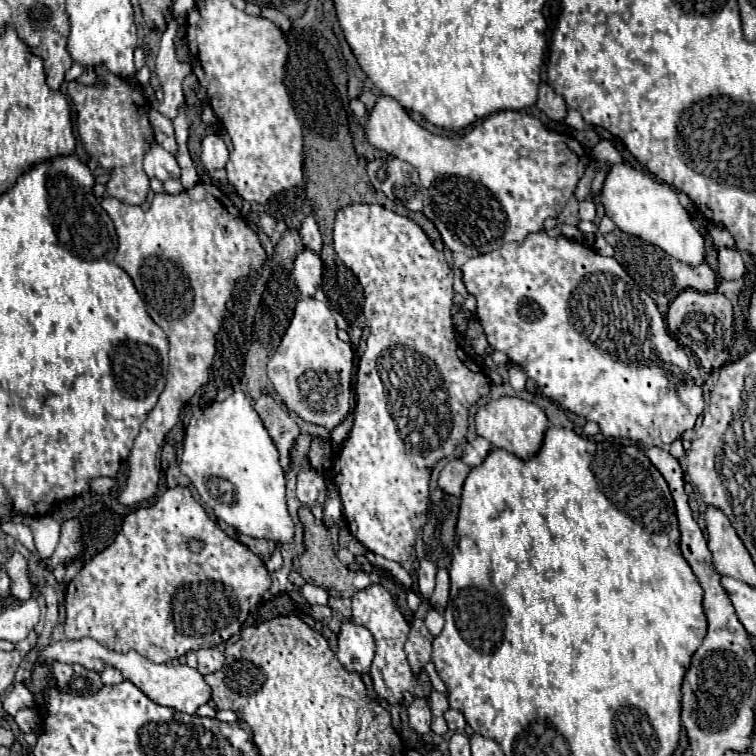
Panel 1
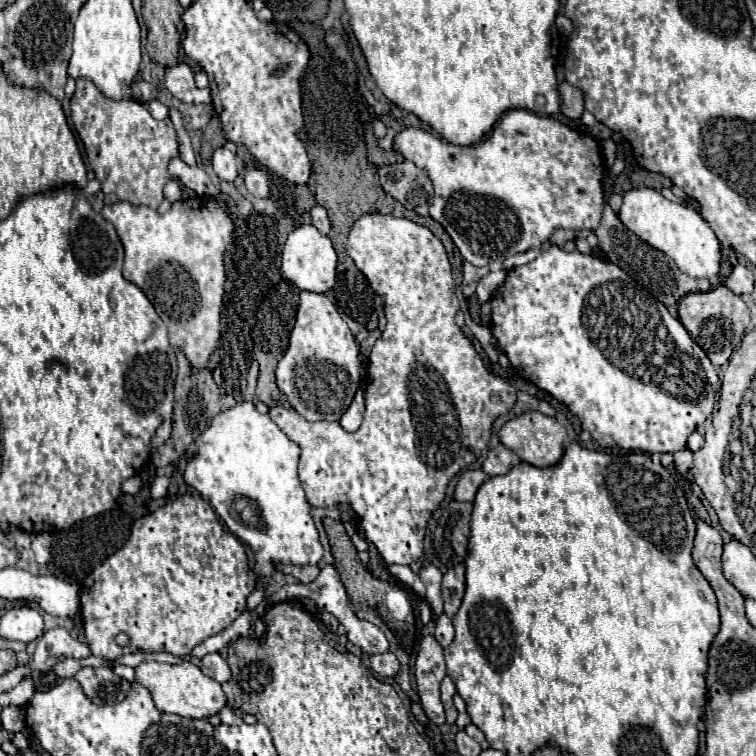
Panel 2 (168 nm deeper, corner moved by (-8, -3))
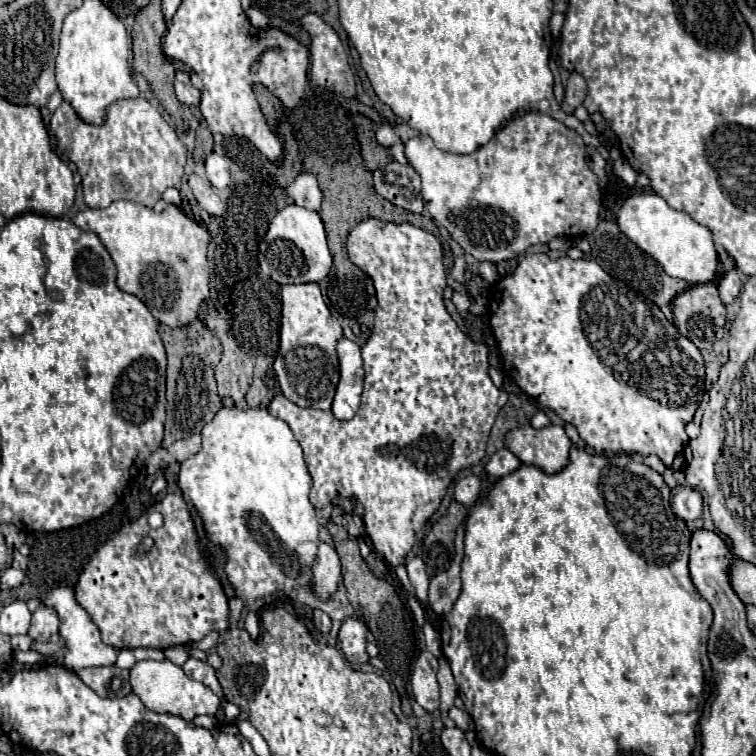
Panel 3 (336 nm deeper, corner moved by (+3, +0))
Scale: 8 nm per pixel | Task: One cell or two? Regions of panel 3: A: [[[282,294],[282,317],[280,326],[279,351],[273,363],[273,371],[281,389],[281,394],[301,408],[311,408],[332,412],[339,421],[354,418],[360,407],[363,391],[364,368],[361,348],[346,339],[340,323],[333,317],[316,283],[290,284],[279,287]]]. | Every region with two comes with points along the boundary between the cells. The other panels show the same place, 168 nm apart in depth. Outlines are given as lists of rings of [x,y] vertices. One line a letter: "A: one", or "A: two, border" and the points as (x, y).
A: two, border (343, 338), (336, 344), (339, 380), (335, 387), (330, 407), (331, 411)

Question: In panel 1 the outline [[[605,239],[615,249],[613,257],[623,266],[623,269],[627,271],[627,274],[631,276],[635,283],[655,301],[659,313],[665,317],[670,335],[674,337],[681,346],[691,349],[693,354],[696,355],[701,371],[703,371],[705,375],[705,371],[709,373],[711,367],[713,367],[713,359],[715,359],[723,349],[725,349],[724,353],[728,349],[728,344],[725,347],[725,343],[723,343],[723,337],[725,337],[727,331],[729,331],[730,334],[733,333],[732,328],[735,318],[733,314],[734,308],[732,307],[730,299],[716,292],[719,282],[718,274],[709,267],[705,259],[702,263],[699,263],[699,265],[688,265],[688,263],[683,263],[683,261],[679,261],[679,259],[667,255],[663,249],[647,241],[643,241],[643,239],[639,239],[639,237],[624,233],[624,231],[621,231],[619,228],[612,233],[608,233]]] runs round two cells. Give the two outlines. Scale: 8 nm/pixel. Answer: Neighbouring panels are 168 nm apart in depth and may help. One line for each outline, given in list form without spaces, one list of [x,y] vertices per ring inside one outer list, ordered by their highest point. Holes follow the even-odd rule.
[[[619,228],[612,233],[608,233],[605,239],[615,249],[613,257],[623,266],[623,269],[627,271],[627,274],[631,276],[635,283],[655,301],[659,313],[664,317],[668,313],[669,304],[681,291],[687,289],[700,291],[701,293],[716,291],[719,276],[709,267],[705,259],[699,265],[688,265],[688,263],[683,263],[683,261],[667,255],[663,249],[643,241],[639,237],[624,233]]]
[[[692,289],[681,291],[672,303],[669,304],[668,313],[665,320],[668,326],[668,331],[675,340],[683,347],[691,349],[696,355],[698,364],[700,364],[703,373],[709,373],[713,367],[713,359],[724,350],[727,351],[728,344],[725,347],[723,337],[725,333],[733,333],[734,325],[734,308],[732,302],[725,295],[719,292],[701,293]]]

